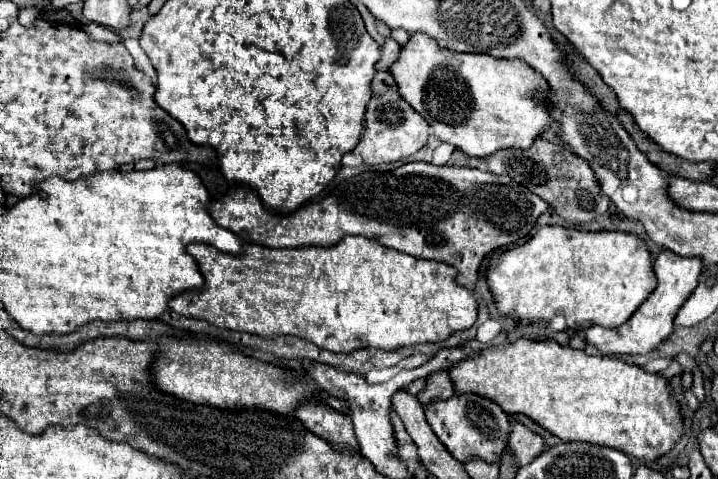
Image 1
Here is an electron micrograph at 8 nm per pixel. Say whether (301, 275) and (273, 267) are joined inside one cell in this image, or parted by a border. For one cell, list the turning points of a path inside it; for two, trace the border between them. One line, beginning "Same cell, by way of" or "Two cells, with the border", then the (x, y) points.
Same cell, by way of (288, 272)

